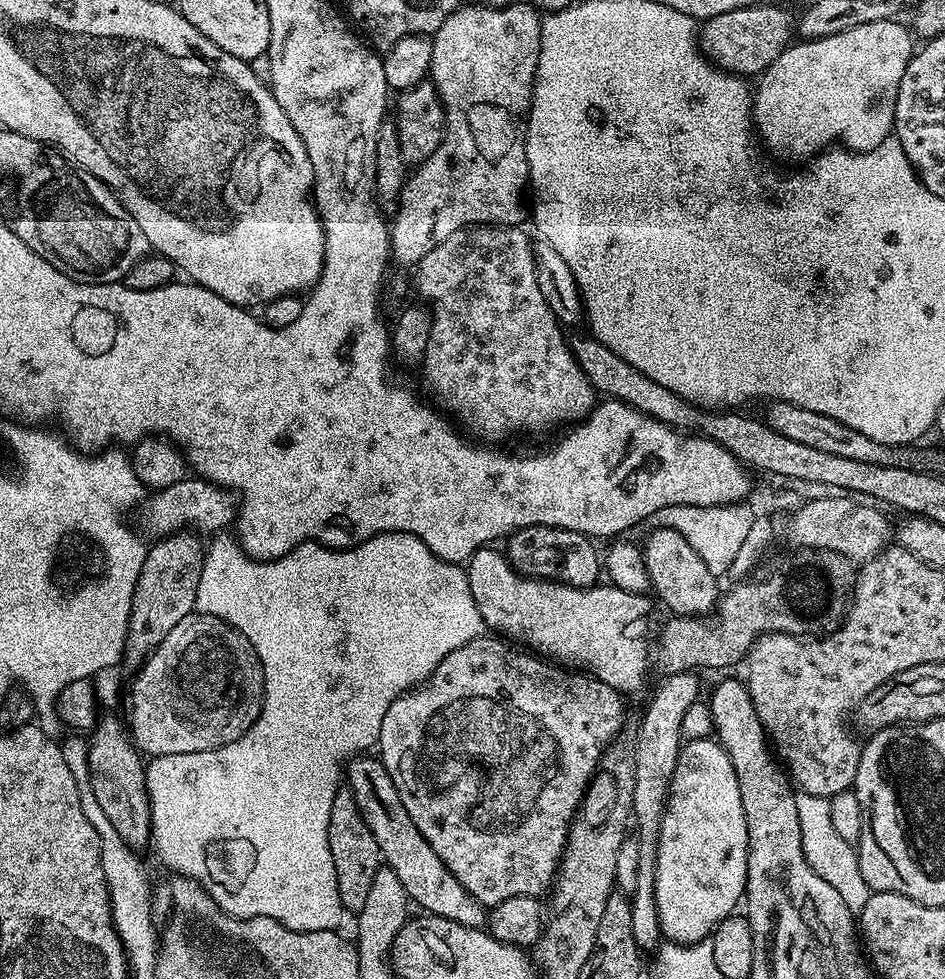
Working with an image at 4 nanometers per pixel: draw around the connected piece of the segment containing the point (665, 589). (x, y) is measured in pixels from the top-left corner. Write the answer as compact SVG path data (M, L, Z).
M656 526L656 529L642 540L644 561L648 564L648 577L651 587L669 604L676 614L699 616L705 610L715 609L721 595L718 577L698 558L698 550L682 538L678 530L665 526Z

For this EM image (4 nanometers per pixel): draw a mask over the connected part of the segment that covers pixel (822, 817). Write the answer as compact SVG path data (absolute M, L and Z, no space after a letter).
M804 794L797 799L796 805L800 811L800 825L804 839L804 857L810 866L826 882L830 882L846 897L853 909L859 910L866 906L870 895L868 883L864 881L860 869L860 857L857 849L838 830L834 830L834 822L830 820L829 797Z

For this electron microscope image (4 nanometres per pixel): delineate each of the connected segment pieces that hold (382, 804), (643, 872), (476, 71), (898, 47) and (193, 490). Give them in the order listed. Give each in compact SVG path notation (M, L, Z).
M356 754L347 761L346 786L354 794L358 810L362 810L362 818L366 818L370 834L374 834L374 842L378 842L383 863L398 876L409 901L415 907L417 904L425 913L462 922L462 926L484 928L485 905L475 900L442 862L442 858L438 858L434 846L426 842L422 830L414 826L414 818L410 818L406 806L402 806L398 786L394 784L394 778L386 770L383 761L375 755L368 755L372 754Z
M695 671L667 673L660 686L657 688L652 700L649 702L646 712L640 722L638 732L634 735L633 748L635 750L635 788L632 795L632 820L634 834L638 842L638 879L635 890L630 894L630 906L632 914L632 931L634 940L642 950L653 949L661 939L660 918L657 914L656 902L656 870L657 870L657 844L661 834L661 820L664 817L664 807L667 804L669 783L672 781L674 766L682 747L683 736L681 734L682 717L700 696L700 682Z
M505 2L500 8L485 8L483 3L465 3L449 14L442 22L442 26L432 36L432 66L430 69L430 82L435 86L436 93L440 95L440 101L444 107L444 137L439 146L428 158L404 181L404 189L400 191L400 199L395 205L396 221L390 224L392 238L392 251L390 260L393 265L400 268L411 269L419 264L438 242L446 242L450 234L454 234L459 228L467 228L478 224L491 224L493 226L516 226L520 219L526 216L526 189L529 187L528 163L526 162L526 146L524 145L524 130L528 119L528 109L532 106L532 84L536 80L536 67L538 66L538 54L540 53L540 26L542 16L531 3L512 4Z
M898 21L866 22L826 38L801 39L778 54L772 65L759 73L760 85L755 85L752 97L754 128L763 147L784 156L811 158L837 142L855 152L865 152L889 139L896 123L896 91L914 51L909 25Z
M185 478L182 482L174 482L174 486L155 489L143 501L143 508L144 524L153 532L153 537L170 536L185 530L220 534L227 529L224 528L227 524L229 527L236 519L238 496L232 489L224 488L221 484L213 484L203 478Z

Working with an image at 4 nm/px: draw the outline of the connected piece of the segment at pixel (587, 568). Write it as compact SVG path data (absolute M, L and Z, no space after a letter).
M535 524L520 528L507 537L506 555L513 568L526 576L542 580L558 580L562 584L575 584L577 588L590 588L602 576L602 556L591 539L570 528L555 528Z

